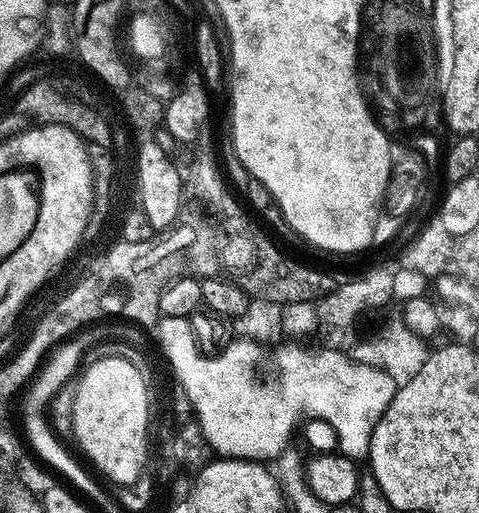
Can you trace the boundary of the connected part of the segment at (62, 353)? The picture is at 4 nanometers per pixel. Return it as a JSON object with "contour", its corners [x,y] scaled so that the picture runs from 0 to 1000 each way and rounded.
{"contour":[[[173,643],[142,663],[132,663],[102,694],[88,706],[88,715],[79,719],[79,731],[63,743],[52,758],[46,780],[46,834],[54,840],[50,846],[52,864],[73,881],[77,895],[92,906],[98,897],[121,897],[121,914],[138,912],[138,920],[154,920],[157,904],[146,904],[148,875],[138,875],[140,869],[119,844],[113,842],[113,832],[100,817],[100,805],[111,780],[119,772],[119,764],[127,760],[138,745],[165,731],[167,719],[173,715],[177,690],[186,680],[203,673],[198,653],[190,643]]]}

